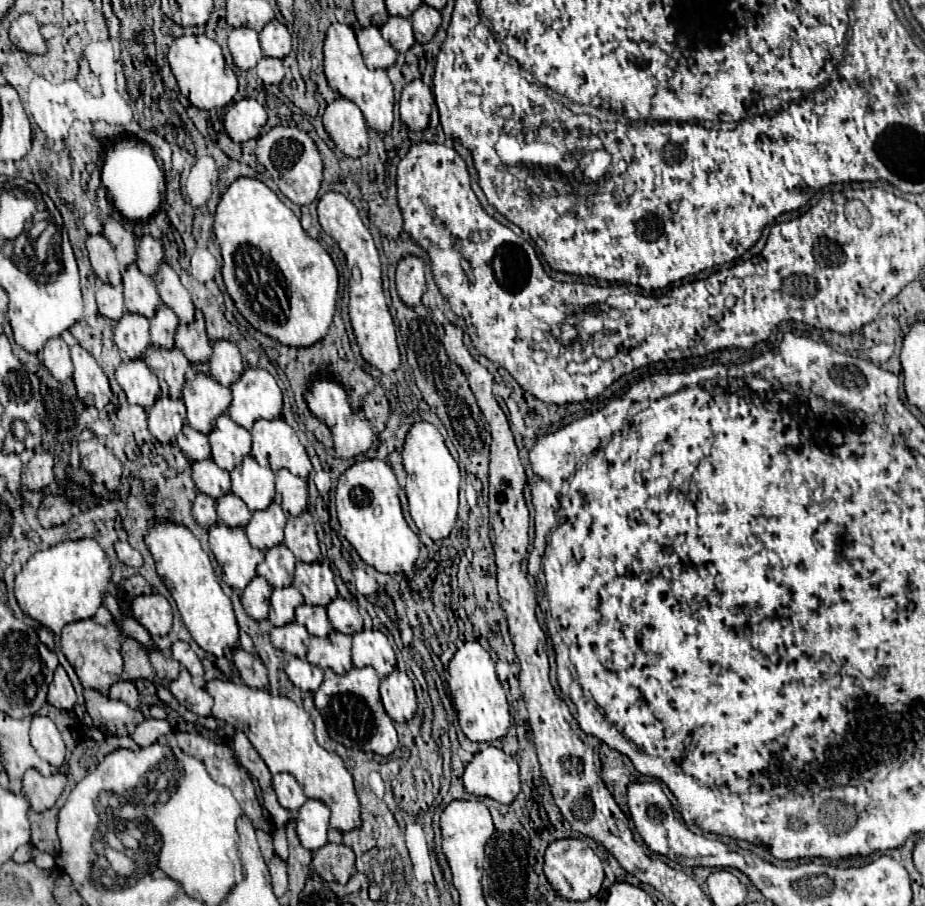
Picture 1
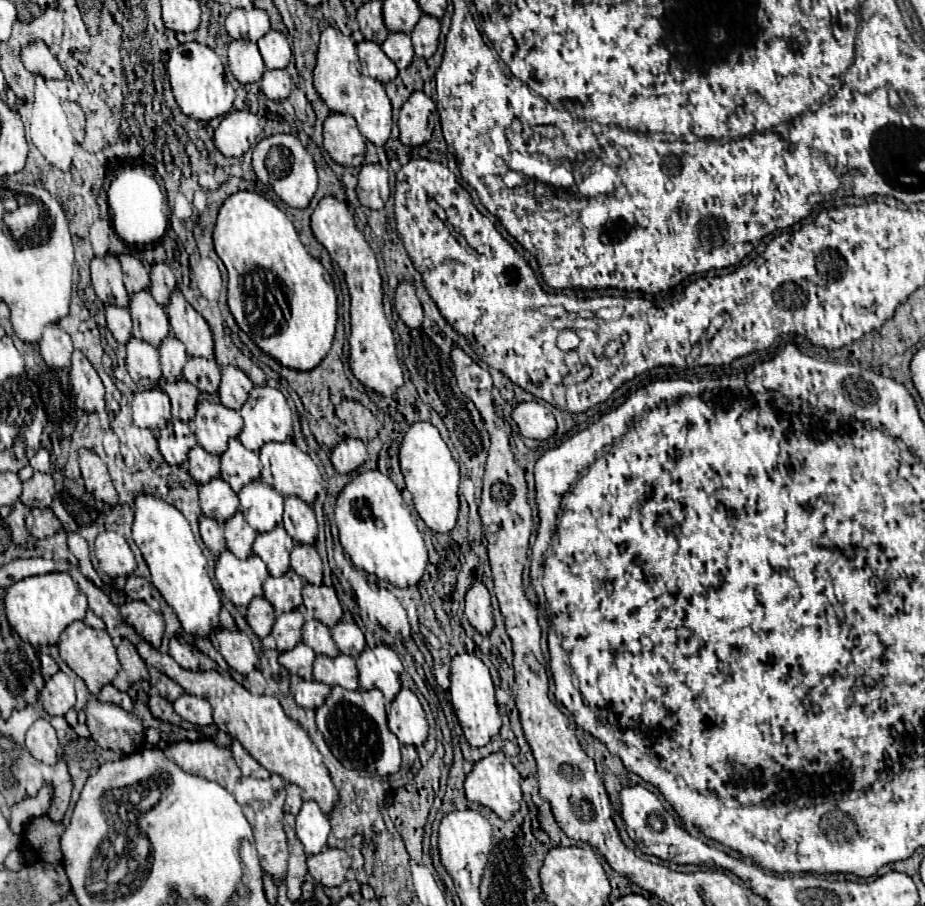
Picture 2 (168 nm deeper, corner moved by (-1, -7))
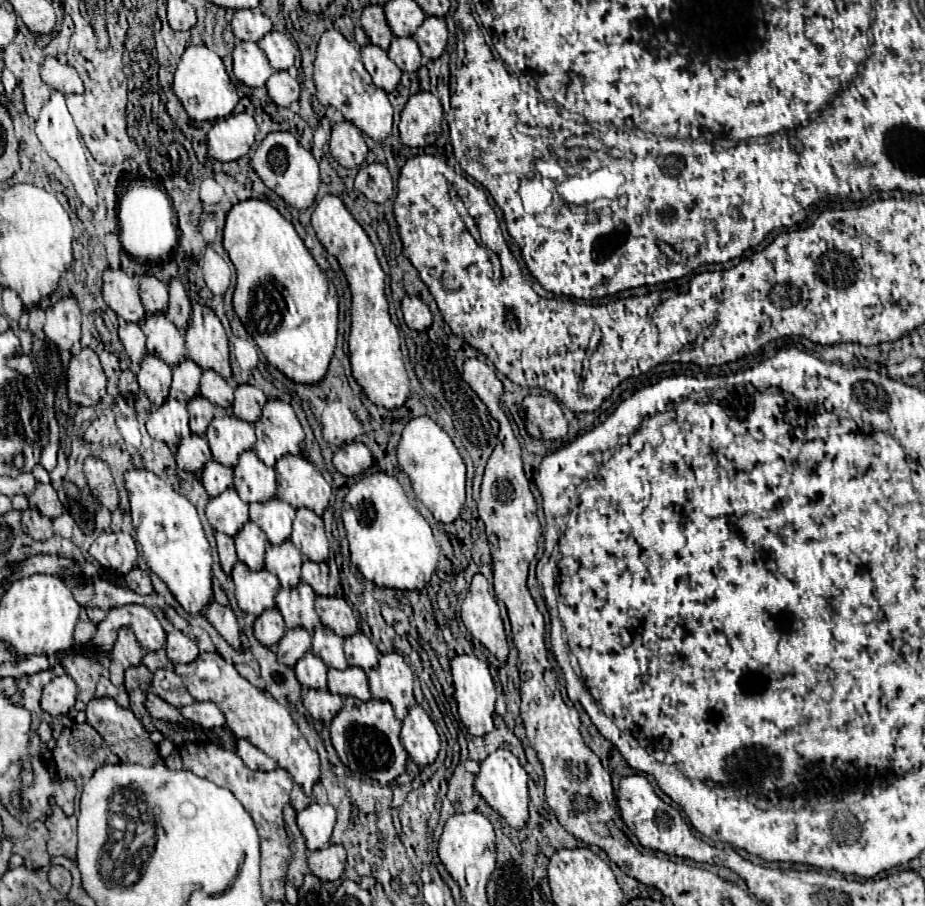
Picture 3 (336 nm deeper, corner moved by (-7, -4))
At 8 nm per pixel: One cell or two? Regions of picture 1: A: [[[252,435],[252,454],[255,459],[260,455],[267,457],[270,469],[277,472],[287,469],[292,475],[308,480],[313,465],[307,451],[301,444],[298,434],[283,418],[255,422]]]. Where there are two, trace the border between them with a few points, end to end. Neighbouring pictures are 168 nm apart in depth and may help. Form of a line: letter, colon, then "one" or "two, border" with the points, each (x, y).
A: one

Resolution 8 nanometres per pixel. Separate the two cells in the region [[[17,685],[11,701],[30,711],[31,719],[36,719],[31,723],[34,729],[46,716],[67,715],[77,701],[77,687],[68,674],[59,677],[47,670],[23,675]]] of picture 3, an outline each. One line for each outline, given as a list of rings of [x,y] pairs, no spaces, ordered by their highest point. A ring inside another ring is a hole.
[[[47,670],[33,675],[23,675],[23,677],[17,679],[18,689],[11,696],[11,701],[30,711],[31,719],[36,719],[34,723],[31,723],[34,725],[34,729],[46,717],[45,712],[40,708],[41,693],[45,685],[54,677],[55,674]]]
[[[68,674],[55,676],[41,693],[40,708],[46,716],[67,715],[77,701],[77,687]]]

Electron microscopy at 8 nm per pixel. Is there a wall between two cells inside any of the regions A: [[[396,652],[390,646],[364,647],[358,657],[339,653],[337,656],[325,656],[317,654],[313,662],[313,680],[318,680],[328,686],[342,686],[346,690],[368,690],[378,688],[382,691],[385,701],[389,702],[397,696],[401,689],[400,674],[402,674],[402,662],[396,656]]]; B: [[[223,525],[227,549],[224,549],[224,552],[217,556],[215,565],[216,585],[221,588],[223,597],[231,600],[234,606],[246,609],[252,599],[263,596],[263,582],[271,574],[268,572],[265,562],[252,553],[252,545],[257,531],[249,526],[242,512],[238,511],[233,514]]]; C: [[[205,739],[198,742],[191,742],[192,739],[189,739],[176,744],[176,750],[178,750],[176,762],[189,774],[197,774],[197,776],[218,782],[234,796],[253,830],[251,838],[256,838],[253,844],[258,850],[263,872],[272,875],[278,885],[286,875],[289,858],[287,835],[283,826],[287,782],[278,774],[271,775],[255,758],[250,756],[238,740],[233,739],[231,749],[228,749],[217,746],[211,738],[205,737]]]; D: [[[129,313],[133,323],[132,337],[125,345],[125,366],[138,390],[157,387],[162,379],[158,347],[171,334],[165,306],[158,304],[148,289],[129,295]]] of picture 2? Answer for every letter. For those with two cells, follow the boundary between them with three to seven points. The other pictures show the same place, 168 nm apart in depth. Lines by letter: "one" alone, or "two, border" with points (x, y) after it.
A: two, border (355, 657), (357, 673), (359, 688)
B: two, border (226, 549), (229, 549), (242, 559), (251, 553)
C: two, border (231, 749), (235, 764), (246, 775), (256, 778), (266, 778), (270, 775)
D: two, border (132, 336), (144, 339), (157, 347)

